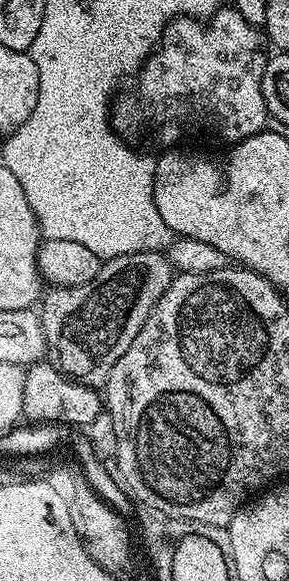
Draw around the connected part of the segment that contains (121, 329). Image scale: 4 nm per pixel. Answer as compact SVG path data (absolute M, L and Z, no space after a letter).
M146 250L144 254L115 256L102 261L95 280L87 284L50 289L39 306L48 361L61 375L68 376L72 381L94 388L104 387L109 379L111 368L115 368L119 356L123 356L123 352L131 348L131 340L135 340L151 308L161 299L166 288L173 283L174 277L173 265L164 253Z

